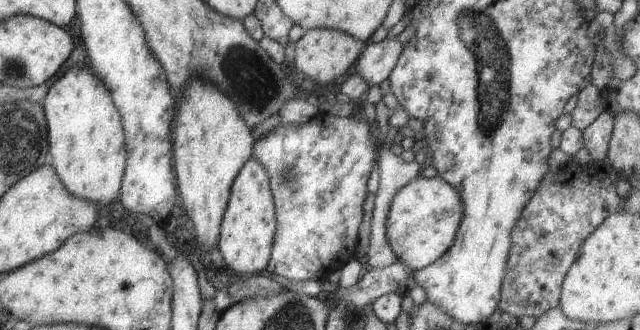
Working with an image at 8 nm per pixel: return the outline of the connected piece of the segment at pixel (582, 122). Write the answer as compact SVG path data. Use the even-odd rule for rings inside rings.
M590 84L578 93L578 102L571 114L571 126L583 131L596 120L604 111L607 104L600 89Z

